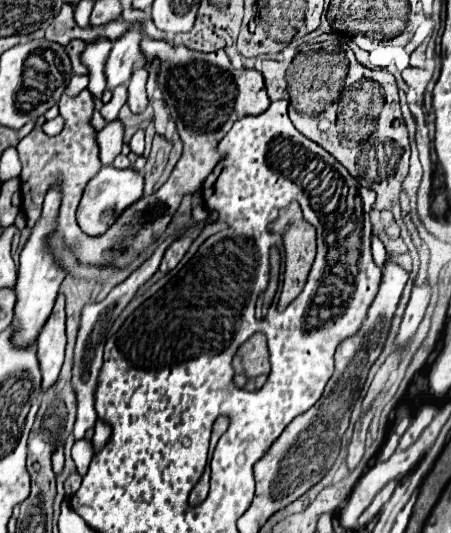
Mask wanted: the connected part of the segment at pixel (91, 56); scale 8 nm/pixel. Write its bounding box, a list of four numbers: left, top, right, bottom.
[82,40,112,100]

